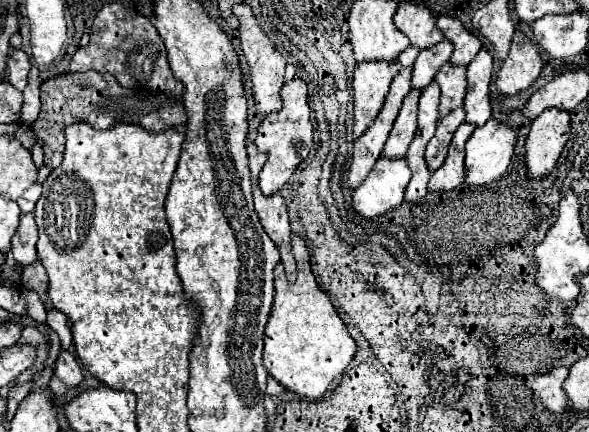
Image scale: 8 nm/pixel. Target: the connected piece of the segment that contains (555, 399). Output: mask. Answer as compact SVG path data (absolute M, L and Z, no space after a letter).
M558 367L558 369L552 369L550 373L538 375L534 379L534 385L532 385L534 393L542 399L544 407L548 407L554 413L564 413L570 407L570 401L562 389L566 377L568 377L568 369Z

